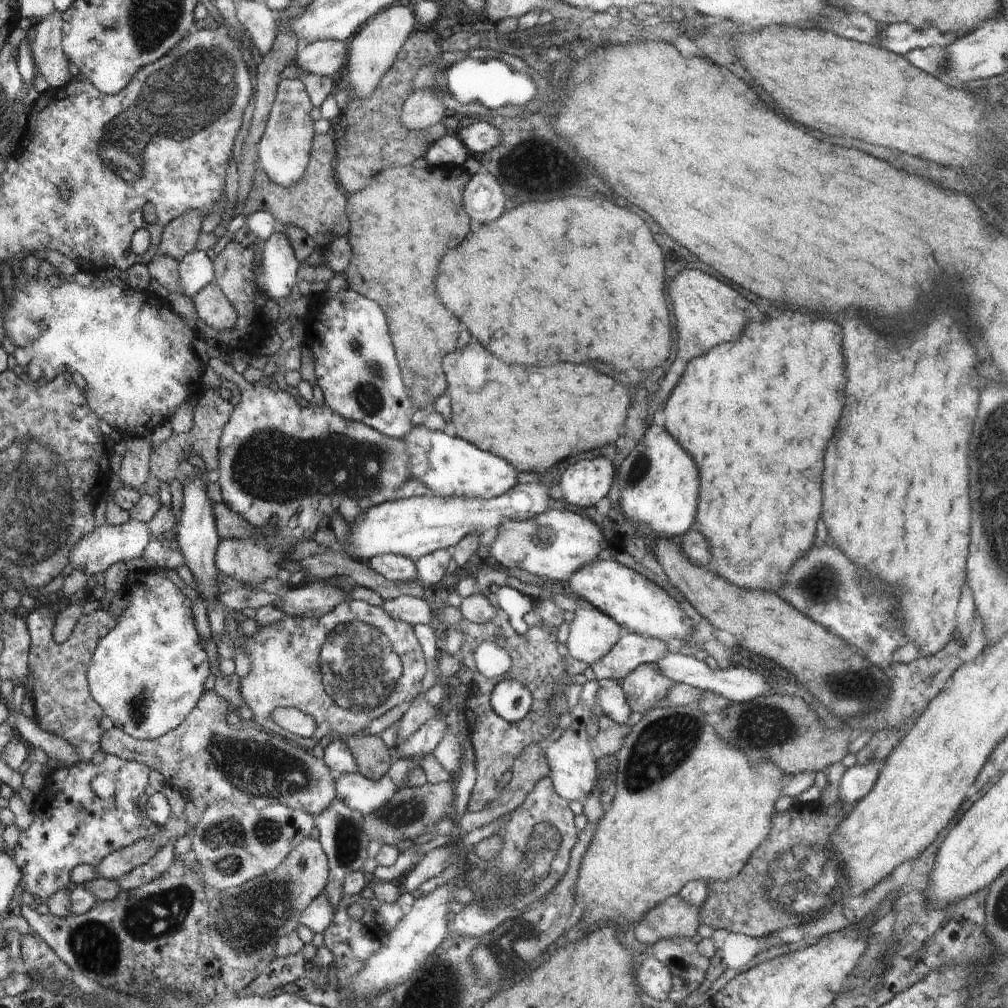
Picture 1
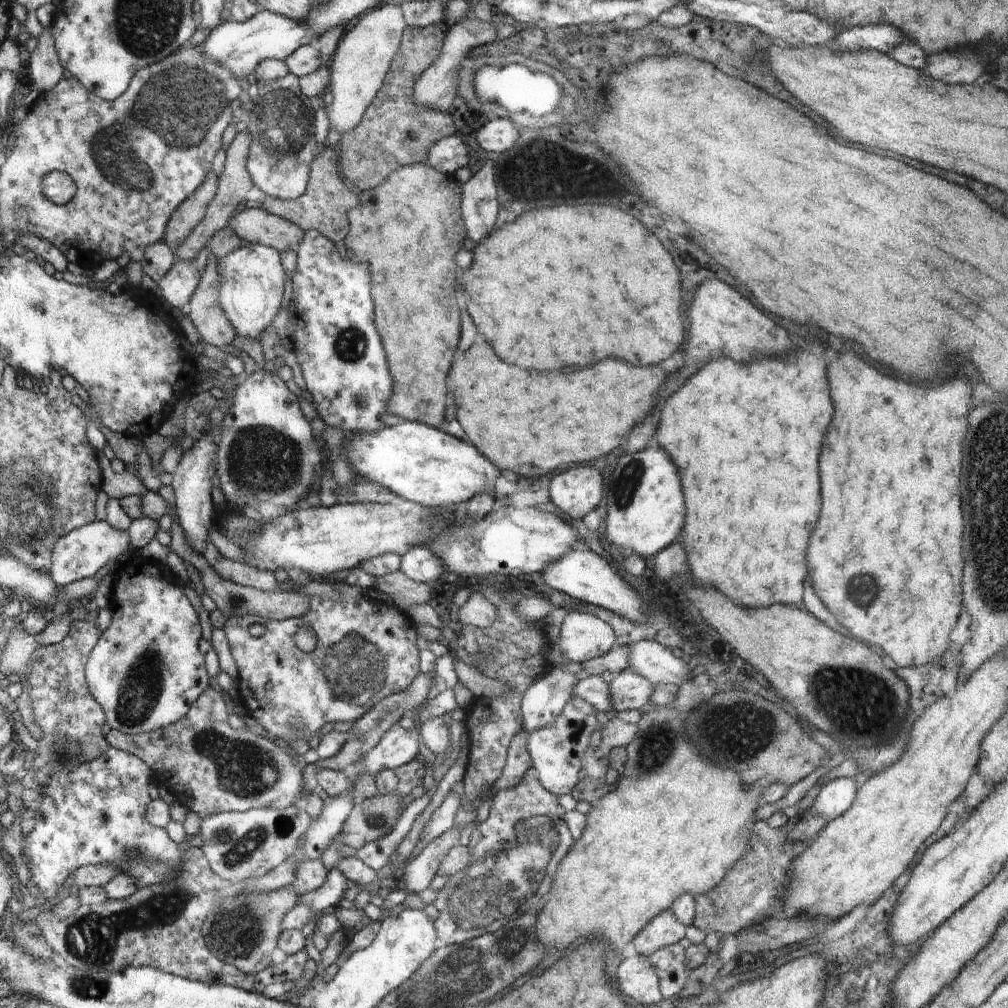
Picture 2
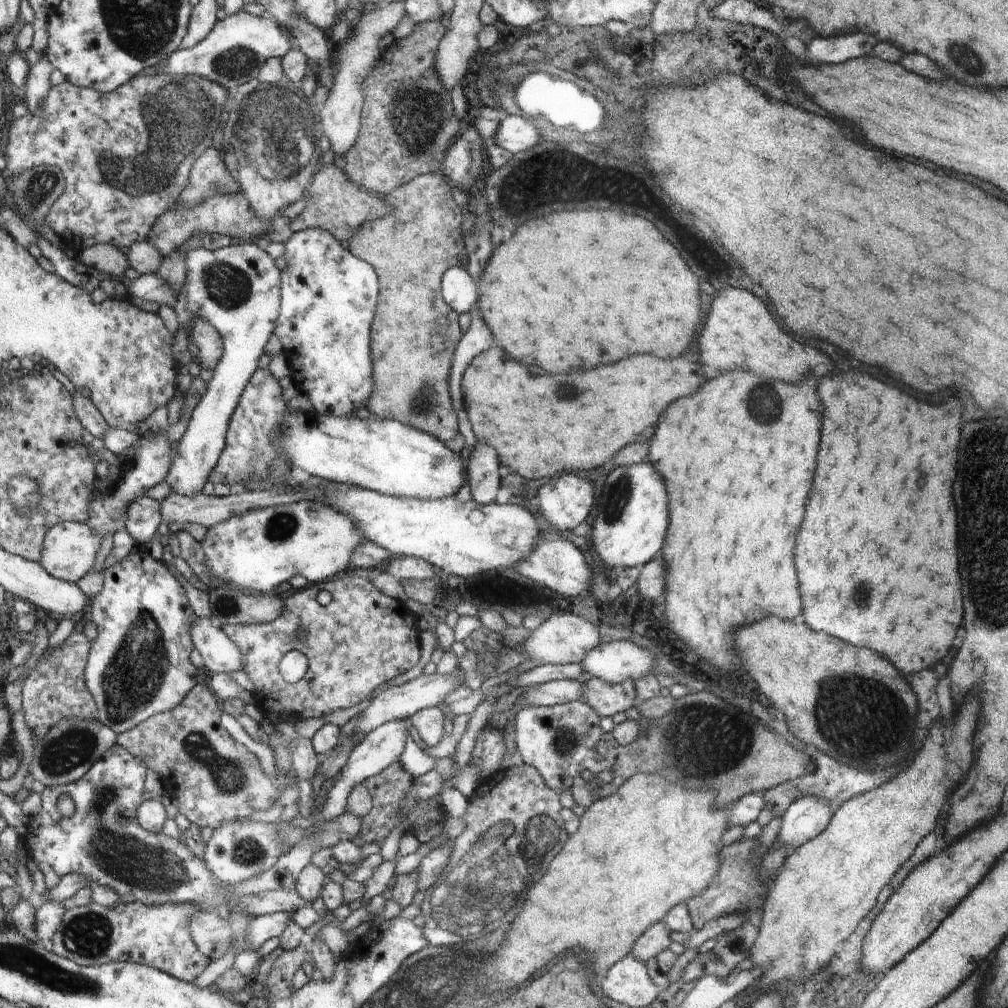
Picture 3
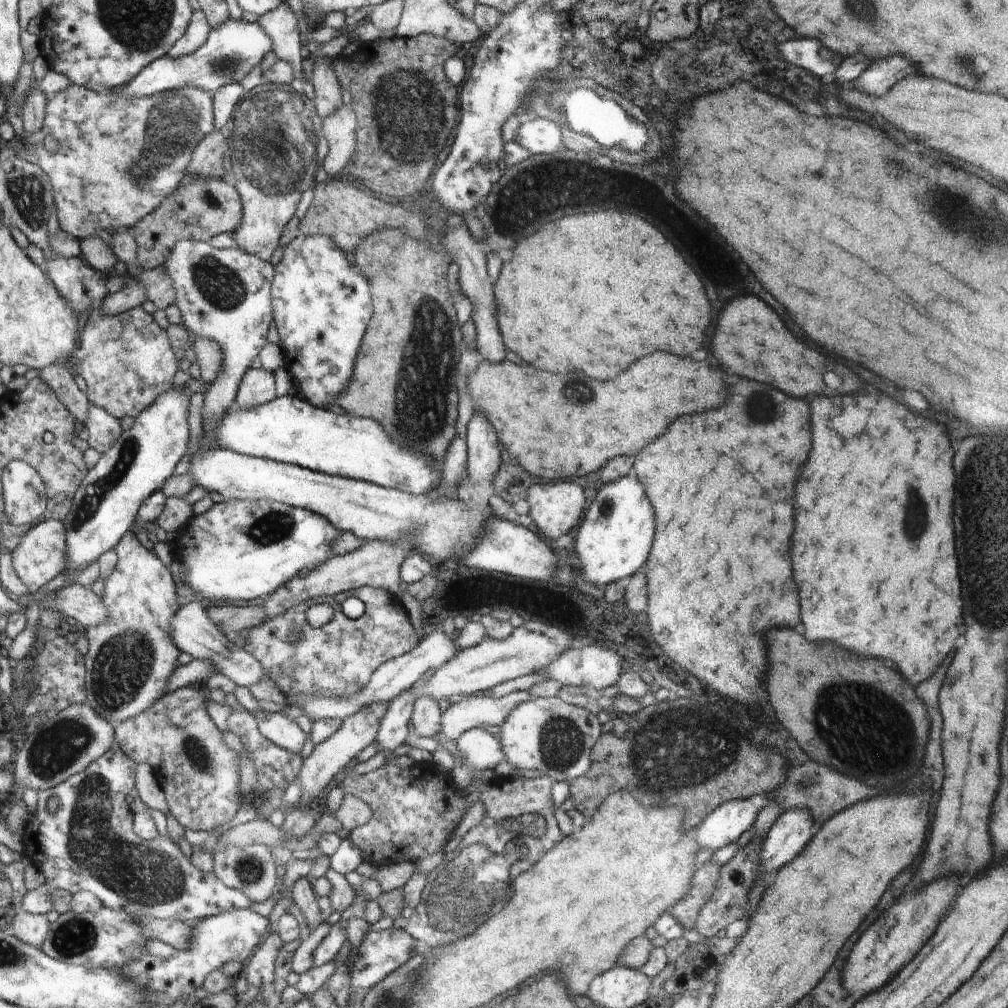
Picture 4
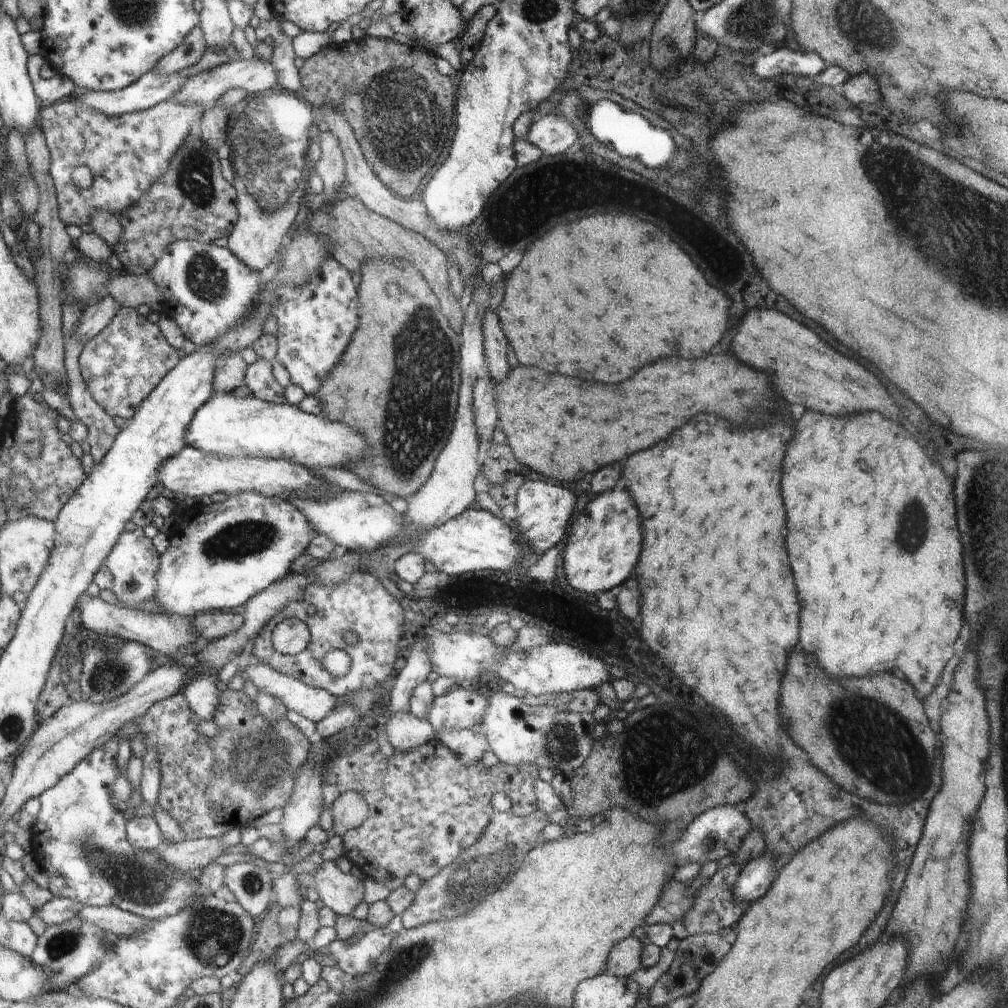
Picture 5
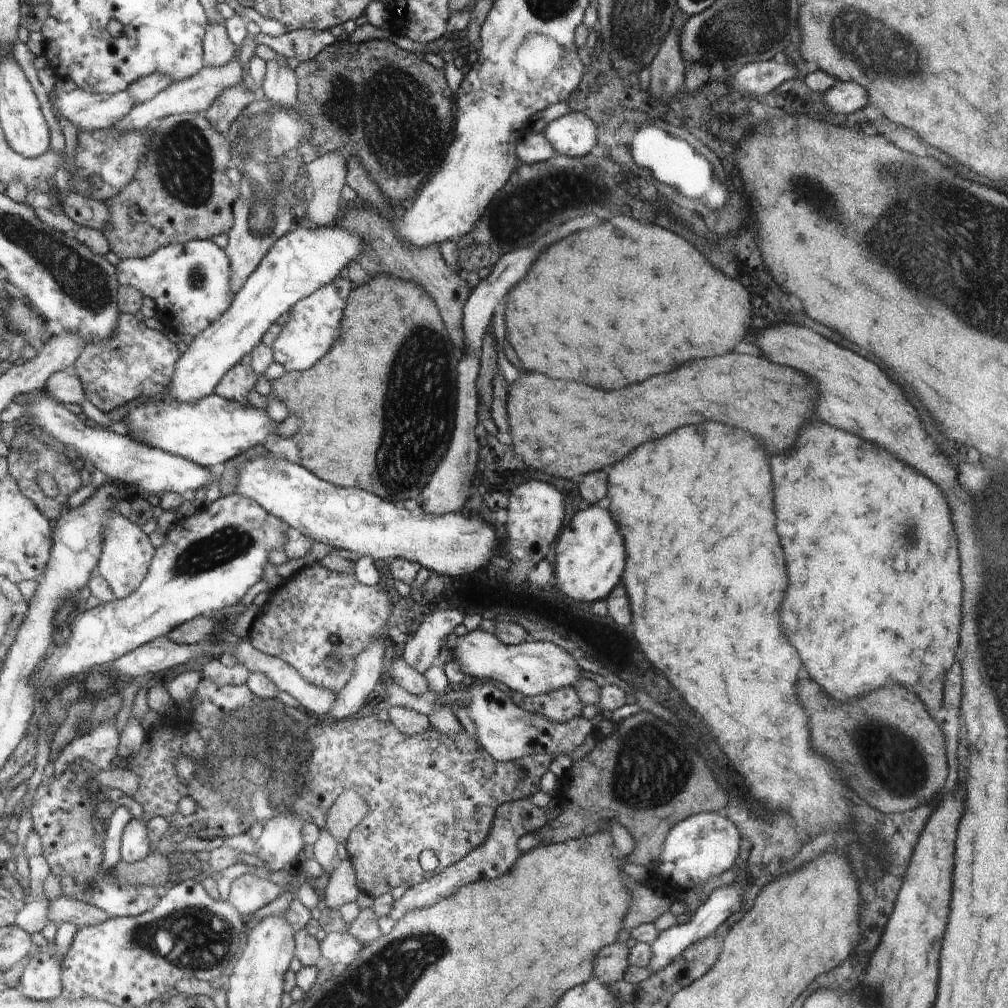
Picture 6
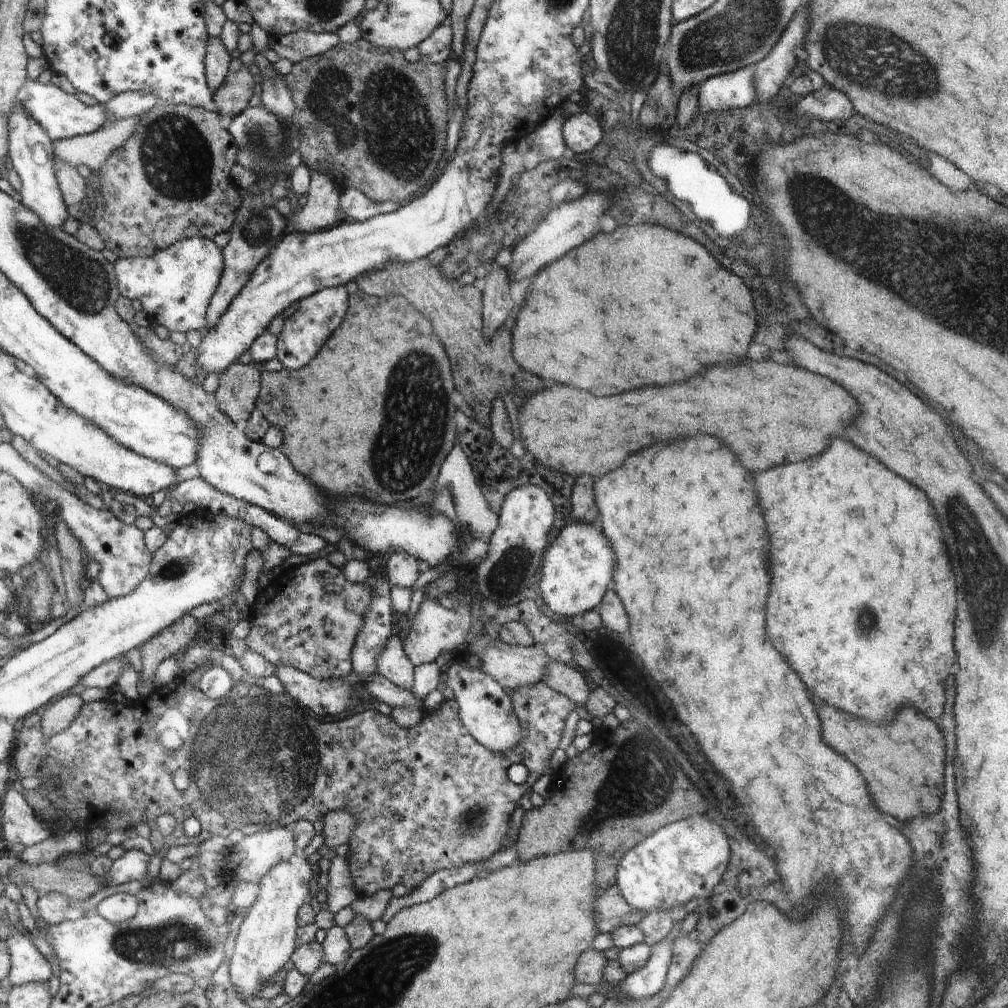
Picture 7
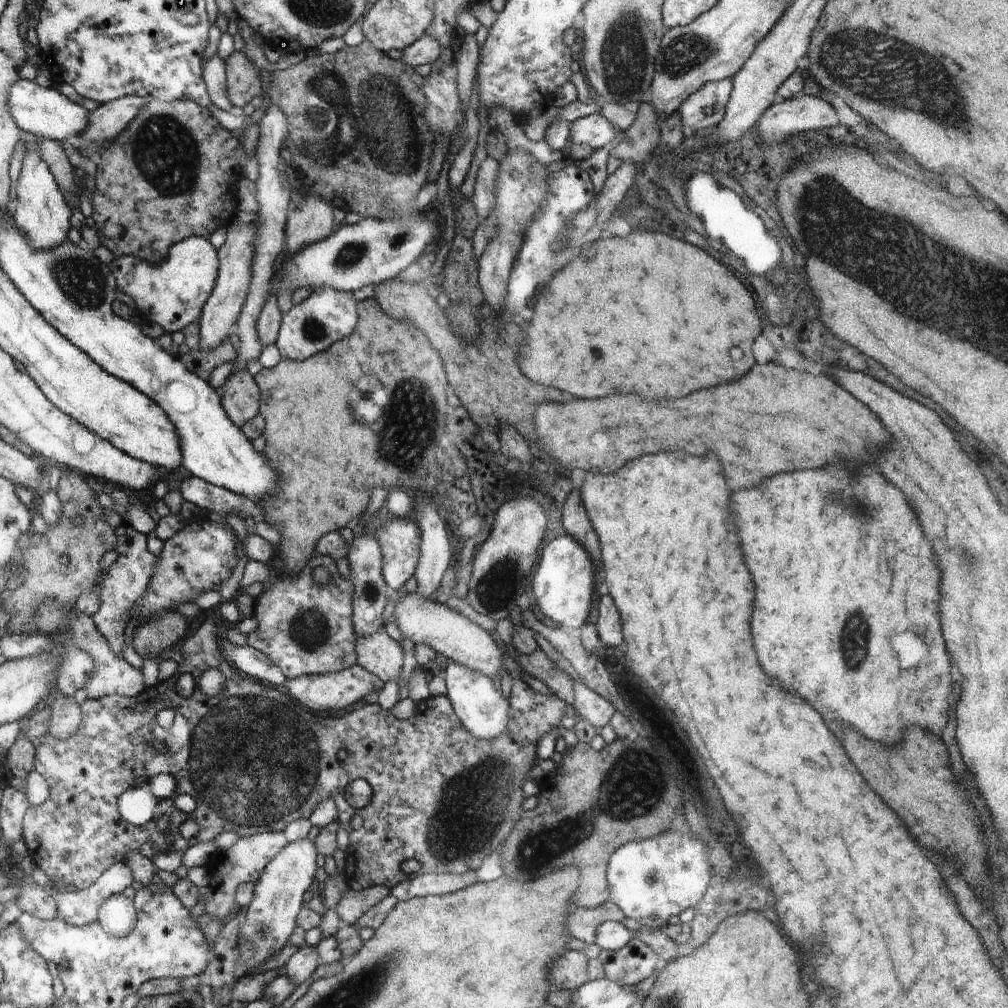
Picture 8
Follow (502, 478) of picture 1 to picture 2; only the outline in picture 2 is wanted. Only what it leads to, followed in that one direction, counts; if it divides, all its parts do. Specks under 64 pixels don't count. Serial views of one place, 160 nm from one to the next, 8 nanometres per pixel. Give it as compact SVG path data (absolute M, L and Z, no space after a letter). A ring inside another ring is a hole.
M406 421L394 426L386 426L377 433L347 434L351 438L349 459L353 462L358 476L384 485L394 494L407 501L414 501L427 507L453 507L458 502L466 502L478 493L494 491L500 469L494 466L478 448L468 440L460 440L438 427Z

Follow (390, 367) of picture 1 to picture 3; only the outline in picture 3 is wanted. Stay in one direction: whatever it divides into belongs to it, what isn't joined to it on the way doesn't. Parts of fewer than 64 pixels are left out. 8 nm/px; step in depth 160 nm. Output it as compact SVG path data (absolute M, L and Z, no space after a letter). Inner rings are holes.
M311 228L303 231L298 231L288 238L286 242L286 268L282 271L282 312L281 319L278 323L278 328L275 334L283 344L284 356L287 358L287 363L290 369L290 378L294 385L301 393L306 393L309 402L315 408L314 413L318 415L330 415L340 418L353 417L356 408L364 407L375 389L375 382L373 380L373 362L372 351L370 350L370 335L371 324L376 310L376 296L378 296L378 280L376 280L376 272L371 264L368 264L360 257L354 256L353 253L344 250L340 246L340 242L336 240L333 233L321 228Z

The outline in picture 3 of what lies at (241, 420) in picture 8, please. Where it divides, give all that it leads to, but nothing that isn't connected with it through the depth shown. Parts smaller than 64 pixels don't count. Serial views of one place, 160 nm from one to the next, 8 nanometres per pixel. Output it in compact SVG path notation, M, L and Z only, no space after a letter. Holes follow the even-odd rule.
M196 317L192 332L189 336L195 355L200 358L200 365L204 369L213 369L224 354L224 344L221 334L203 318Z

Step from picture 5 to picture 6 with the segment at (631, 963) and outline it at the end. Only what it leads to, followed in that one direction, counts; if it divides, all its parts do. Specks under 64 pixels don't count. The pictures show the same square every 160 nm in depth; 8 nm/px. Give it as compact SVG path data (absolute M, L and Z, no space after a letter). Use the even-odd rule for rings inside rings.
M619 941L602 948L594 962L594 977L606 985L622 981L629 965L629 950L625 943Z

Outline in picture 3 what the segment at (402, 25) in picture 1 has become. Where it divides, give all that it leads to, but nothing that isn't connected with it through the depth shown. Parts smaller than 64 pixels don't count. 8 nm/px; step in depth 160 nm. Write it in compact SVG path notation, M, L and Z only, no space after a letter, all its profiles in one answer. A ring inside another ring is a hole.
M396 1L392 4L368 7L353 24L354 34L339 49L340 56L335 66L333 85L328 88L328 98L320 112L322 132L330 140L335 154L344 154L360 134L362 111L364 111L363 83L374 71L387 49L399 37L398 26L405 15L405 4Z

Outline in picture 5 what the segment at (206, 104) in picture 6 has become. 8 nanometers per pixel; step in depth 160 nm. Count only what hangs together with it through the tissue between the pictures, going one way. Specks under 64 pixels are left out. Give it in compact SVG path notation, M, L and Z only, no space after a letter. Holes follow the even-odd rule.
M235 55L230 56L225 64L218 64L210 70L198 72L192 78L188 78L182 86L182 90L178 90L174 94L176 102L186 104L186 102L196 102L196 104L207 104L208 106L216 104L218 98L222 94L232 90L232 88L240 88L246 90L249 94L264 94L264 91L277 91L278 70L274 68L271 62L265 62L258 59L244 60L242 57Z

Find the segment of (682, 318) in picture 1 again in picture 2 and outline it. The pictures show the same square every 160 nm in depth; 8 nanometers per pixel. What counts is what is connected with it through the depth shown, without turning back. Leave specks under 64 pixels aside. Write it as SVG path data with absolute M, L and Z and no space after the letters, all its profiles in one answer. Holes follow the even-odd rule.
M706 280L696 288L694 294L696 296L692 298L688 306L687 319L691 326L688 328L688 340L686 340L686 348L680 352L685 363L675 373L671 373L661 386L661 391L657 394L656 407L645 416L645 419L637 422L636 426L630 429L630 436L626 438L625 452L641 451L655 443L662 404L673 395L673 392L686 384L688 379L696 375L702 364L706 366L710 360L714 360L720 354L734 356L734 360L748 362L754 356L766 356L772 352L788 352L796 348L796 344L788 338L788 332L782 326L774 324L774 320L768 314L758 310L748 298L744 298L736 288L728 286L726 282Z

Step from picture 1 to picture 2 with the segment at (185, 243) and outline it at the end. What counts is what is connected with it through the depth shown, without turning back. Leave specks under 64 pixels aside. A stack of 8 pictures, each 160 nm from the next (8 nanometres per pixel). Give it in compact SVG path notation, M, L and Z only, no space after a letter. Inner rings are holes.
M216 174L207 175L207 180L202 188L183 201L174 212L174 215L169 220L164 238L164 242L170 248L179 247L198 222L203 219L208 203L216 194L218 181L219 178L216 177Z

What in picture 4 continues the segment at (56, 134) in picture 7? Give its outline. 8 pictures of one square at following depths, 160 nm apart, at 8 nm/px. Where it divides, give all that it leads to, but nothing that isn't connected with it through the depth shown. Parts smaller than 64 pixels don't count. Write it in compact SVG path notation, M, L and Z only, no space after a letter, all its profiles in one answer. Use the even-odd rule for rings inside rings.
M226 19L222 24L211 28L206 42L196 52L171 57L169 54L153 60L130 83L122 88L122 93L135 96L153 95L162 91L191 86L216 92L224 85L240 83L245 76L263 59L263 56L273 50L273 42L266 34L262 25L250 23L244 19Z

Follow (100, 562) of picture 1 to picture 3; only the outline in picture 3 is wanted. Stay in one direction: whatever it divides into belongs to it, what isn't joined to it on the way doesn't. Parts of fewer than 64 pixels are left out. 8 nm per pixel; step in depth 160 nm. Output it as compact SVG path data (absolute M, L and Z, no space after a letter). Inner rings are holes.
M64 521L55 524L44 535L43 543L45 550L41 551L43 556L40 564L42 568L51 574L54 578L76 583L82 576L86 576L92 566L94 566L94 558L98 554L100 548L100 533L93 531L86 523L77 523Z

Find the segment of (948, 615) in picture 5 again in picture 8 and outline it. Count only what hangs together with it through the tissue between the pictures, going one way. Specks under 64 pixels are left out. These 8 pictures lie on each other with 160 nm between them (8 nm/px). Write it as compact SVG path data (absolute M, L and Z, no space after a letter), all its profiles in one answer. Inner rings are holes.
M828 464L818 470L802 470L802 472L784 472L778 476L770 476L762 490L738 490L734 496L734 512L738 512L738 524L742 524L742 536L746 536L746 560L750 560L750 568L754 568L754 580L758 580L758 612L754 612L754 640L758 640L758 652L762 652L762 664L766 664L766 672L770 676L778 676L790 692L798 692L806 702L814 706L824 718L842 720L870 736L872 740L884 744L896 744L902 738L904 728L910 724L918 724L922 728L944 728L948 722L948 694L952 690L950 676L950 658L940 632L940 616L938 616L938 584L940 570L936 564L936 556L930 540L926 540L920 530L918 518L906 502L904 494L894 488L882 474L872 468L864 468L866 472L854 472L854 468L842 464ZM758 492L758 496L756 496ZM860 496L860 508L856 506ZM834 500L834 502L832 502ZM844 500L844 502L836 502ZM844 504L854 504L846 508ZM910 592L910 606L908 606ZM906 648L906 654L904 654Z

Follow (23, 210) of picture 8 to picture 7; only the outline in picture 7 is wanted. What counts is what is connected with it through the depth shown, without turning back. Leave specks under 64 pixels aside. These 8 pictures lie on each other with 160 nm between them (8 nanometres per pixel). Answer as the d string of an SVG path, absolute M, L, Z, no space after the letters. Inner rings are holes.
M20 102L14 104L13 110L9 114L8 131L8 164L20 177L21 202L30 207L47 225L52 228L62 228L64 220L68 218L67 205L64 202L61 187L56 182L57 176L54 176L54 170L52 170L52 150L48 152L48 148L44 146L46 142L50 144L49 133L27 113L25 106Z

